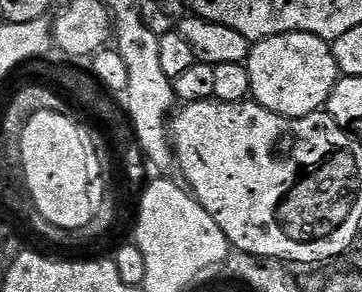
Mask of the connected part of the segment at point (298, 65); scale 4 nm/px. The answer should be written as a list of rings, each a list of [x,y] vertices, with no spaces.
[[[301,31],[253,42],[246,66],[250,73],[251,98],[287,119],[306,117],[321,110],[327,104],[336,80],[341,78],[329,40]]]

